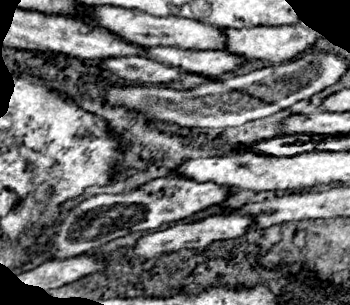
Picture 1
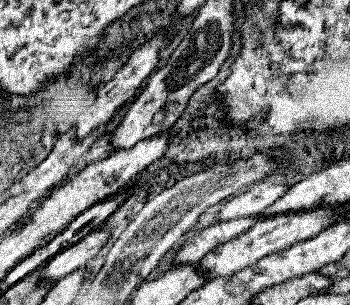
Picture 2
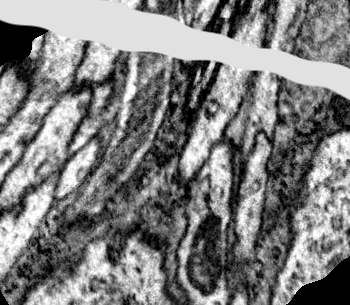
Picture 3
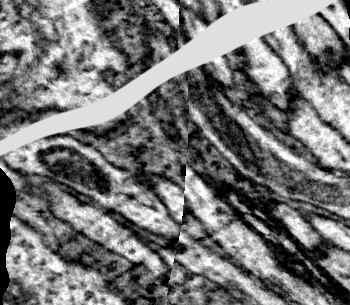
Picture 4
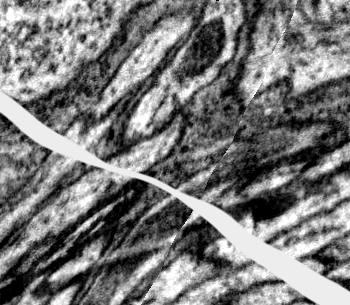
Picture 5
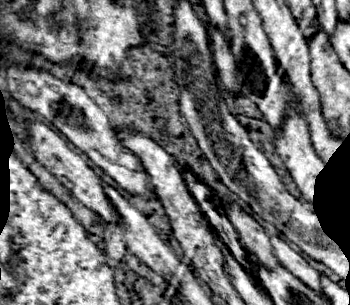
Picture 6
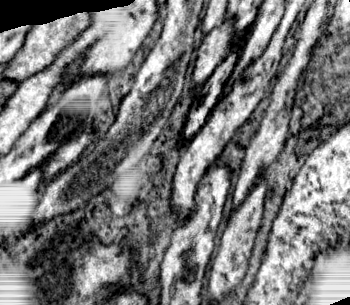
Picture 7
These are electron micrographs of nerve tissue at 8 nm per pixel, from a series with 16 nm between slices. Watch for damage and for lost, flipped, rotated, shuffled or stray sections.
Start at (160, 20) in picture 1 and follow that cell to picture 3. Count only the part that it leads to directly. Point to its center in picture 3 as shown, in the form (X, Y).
(46, 151)

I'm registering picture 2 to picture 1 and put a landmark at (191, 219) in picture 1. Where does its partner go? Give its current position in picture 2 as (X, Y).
(124, 107)

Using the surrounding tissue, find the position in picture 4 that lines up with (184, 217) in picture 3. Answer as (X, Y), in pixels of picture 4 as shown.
(123, 166)

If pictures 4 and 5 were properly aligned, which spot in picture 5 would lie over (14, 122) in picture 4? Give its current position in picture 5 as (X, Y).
(242, 7)

